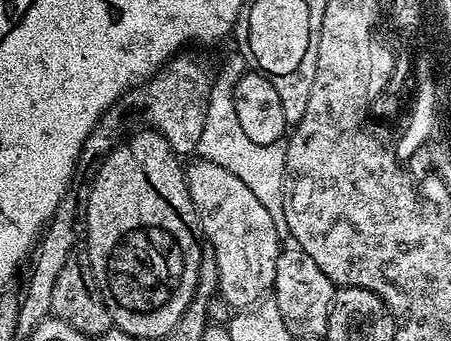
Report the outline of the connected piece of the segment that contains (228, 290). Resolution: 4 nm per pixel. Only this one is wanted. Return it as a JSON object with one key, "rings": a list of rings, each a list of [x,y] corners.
{"rings":[[[199,158],[187,165],[188,193],[196,207],[196,219],[200,221],[200,232],[207,247],[214,250],[214,258],[218,266],[218,296],[232,310],[250,309],[261,303],[271,293],[274,282],[274,270],[278,266],[278,254],[282,247],[281,229],[274,226],[274,218],[270,218],[270,210],[254,198],[250,186],[230,174],[230,170],[218,166],[218,162],[210,162]]]}

